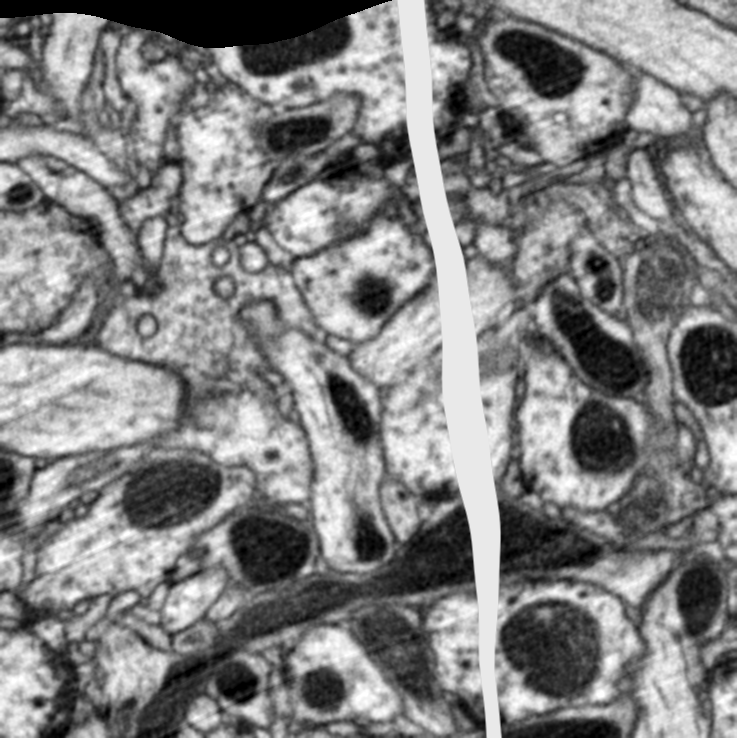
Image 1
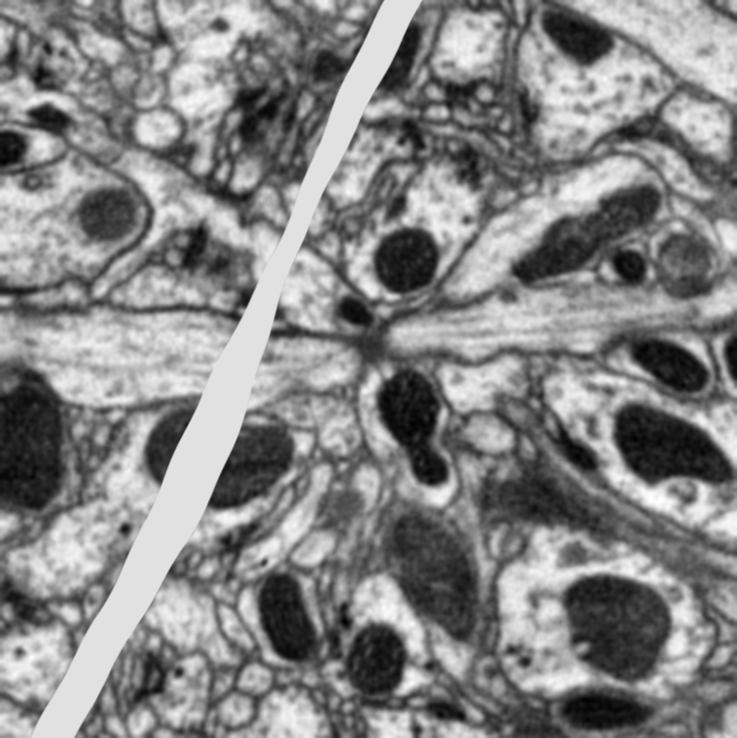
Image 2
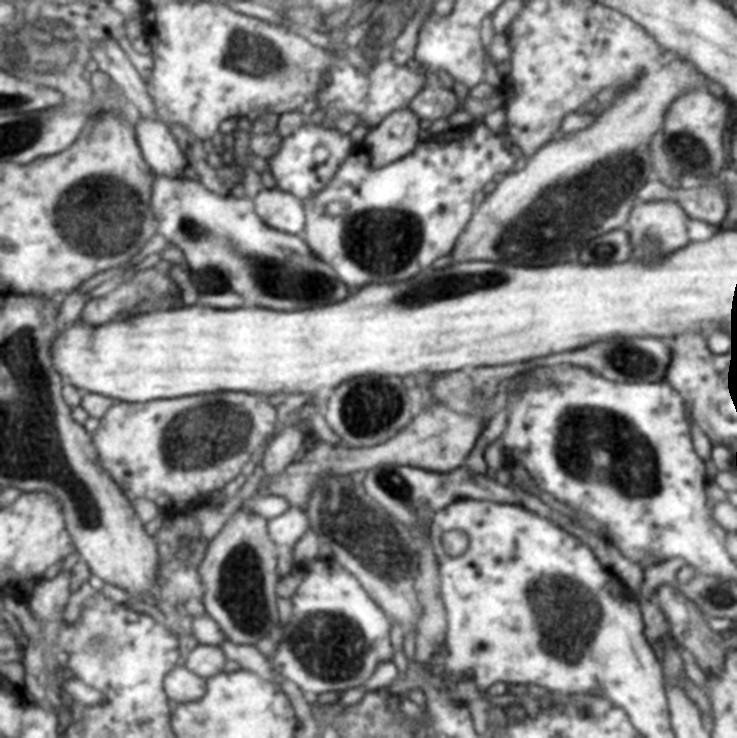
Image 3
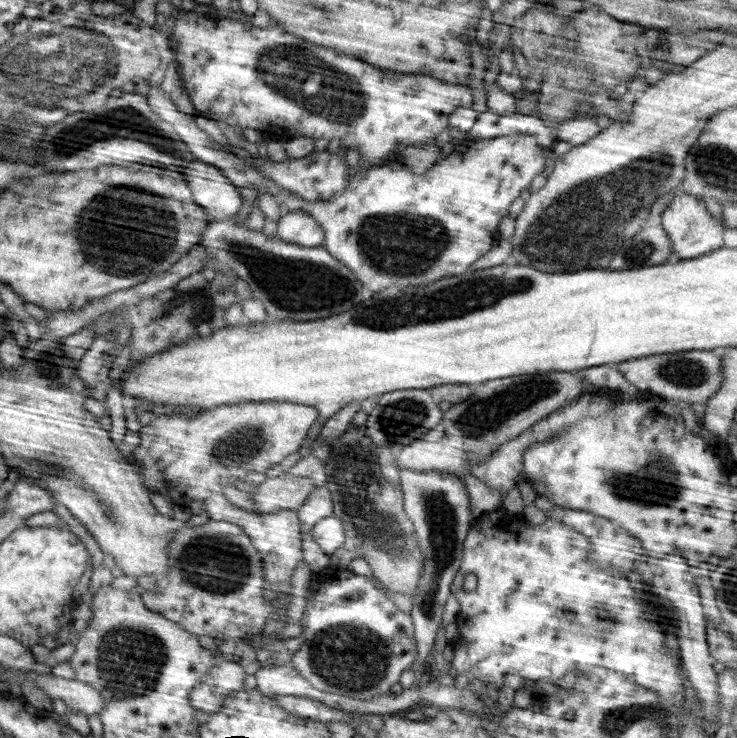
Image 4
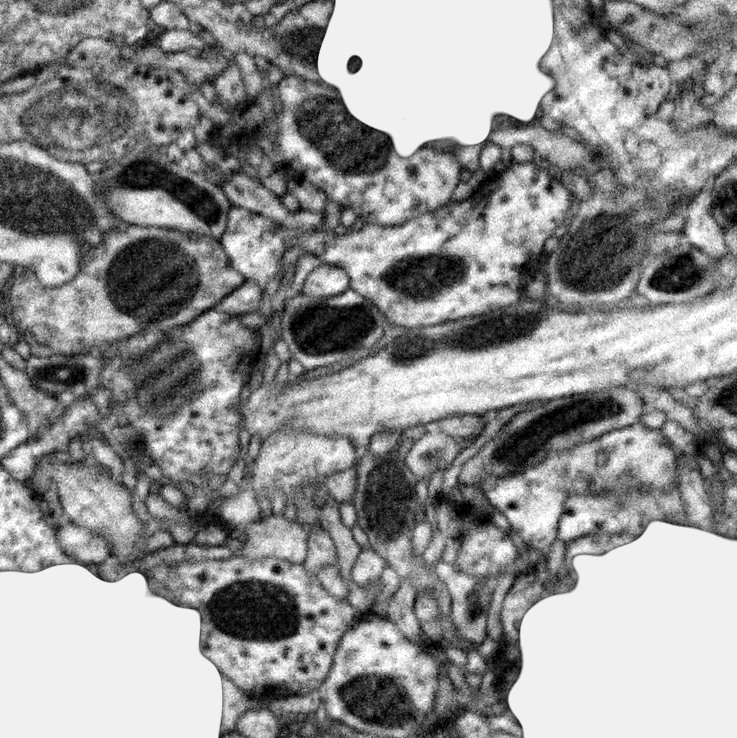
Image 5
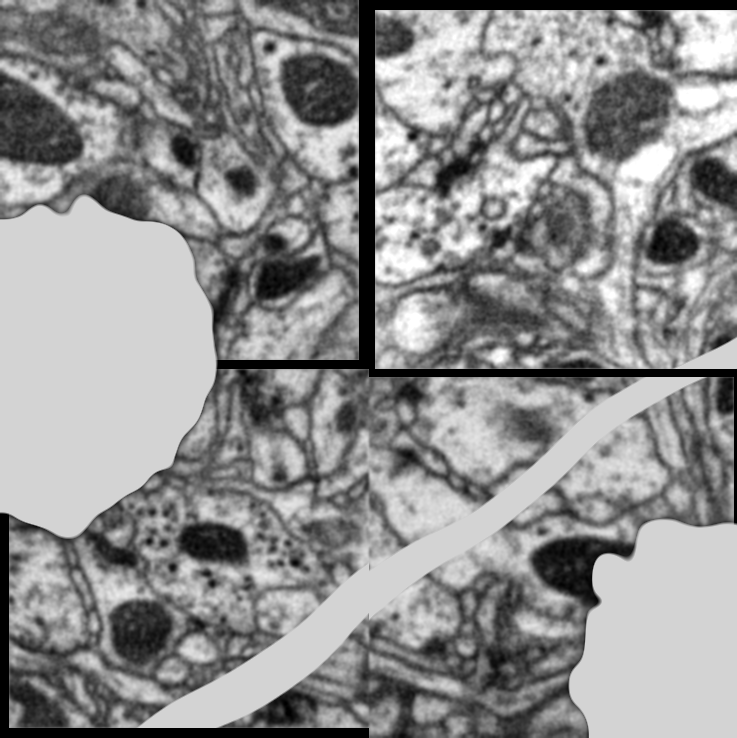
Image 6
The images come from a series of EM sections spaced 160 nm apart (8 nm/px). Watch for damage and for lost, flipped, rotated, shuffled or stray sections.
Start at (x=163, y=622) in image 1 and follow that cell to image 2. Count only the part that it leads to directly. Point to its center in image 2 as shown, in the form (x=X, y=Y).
(x=260, y=557)

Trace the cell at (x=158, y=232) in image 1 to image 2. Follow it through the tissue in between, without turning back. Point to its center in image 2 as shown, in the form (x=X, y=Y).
(x=209, y=28)

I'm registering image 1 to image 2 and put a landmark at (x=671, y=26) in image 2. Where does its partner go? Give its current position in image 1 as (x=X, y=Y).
(x=650, y=33)

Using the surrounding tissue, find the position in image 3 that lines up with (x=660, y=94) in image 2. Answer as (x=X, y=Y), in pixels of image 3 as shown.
(x=632, y=66)

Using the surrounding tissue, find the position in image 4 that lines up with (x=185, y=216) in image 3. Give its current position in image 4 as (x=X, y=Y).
(x=210, y=230)

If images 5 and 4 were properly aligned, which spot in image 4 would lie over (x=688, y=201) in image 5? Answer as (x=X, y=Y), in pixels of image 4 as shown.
(x=668, y=173)

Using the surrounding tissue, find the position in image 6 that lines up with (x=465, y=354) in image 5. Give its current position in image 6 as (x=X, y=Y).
(x=423, y=313)

